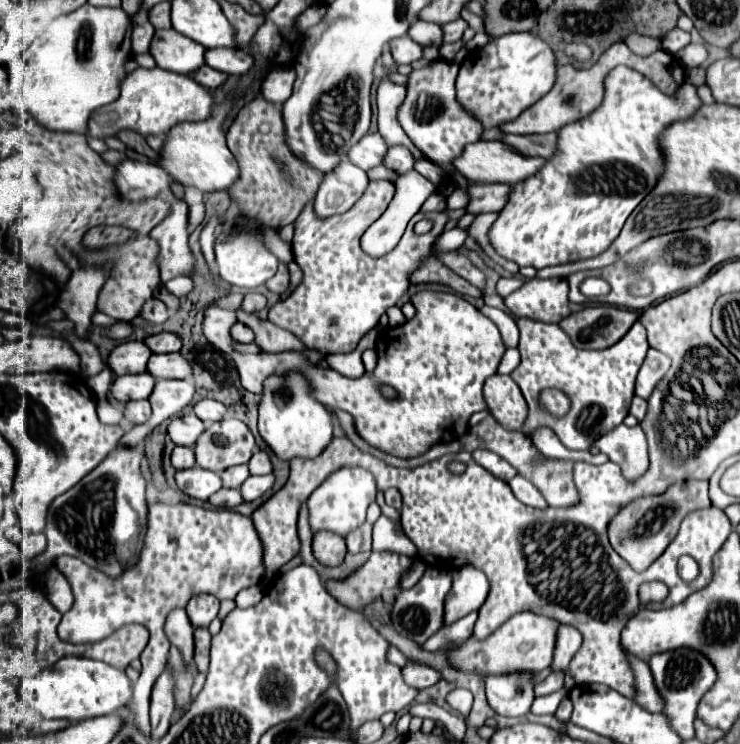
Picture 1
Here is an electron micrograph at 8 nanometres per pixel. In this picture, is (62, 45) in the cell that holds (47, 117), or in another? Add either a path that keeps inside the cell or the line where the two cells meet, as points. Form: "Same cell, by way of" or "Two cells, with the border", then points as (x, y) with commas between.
Same cell, by way of (47, 108)

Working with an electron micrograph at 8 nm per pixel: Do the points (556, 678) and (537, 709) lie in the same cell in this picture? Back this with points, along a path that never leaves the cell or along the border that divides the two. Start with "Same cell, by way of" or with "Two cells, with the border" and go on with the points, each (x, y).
Two cells, with the border (535, 696), (544, 696), (552, 694), (554, 691), (559, 691), (564, 686)

